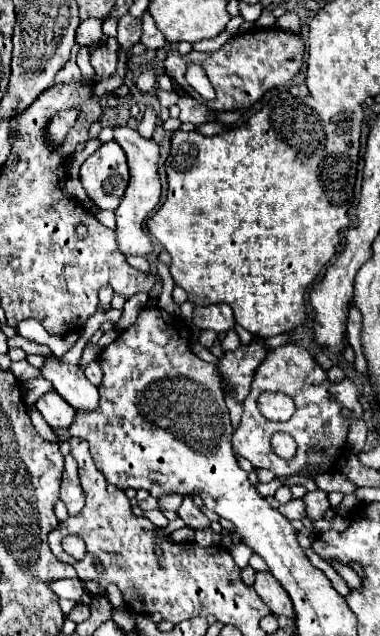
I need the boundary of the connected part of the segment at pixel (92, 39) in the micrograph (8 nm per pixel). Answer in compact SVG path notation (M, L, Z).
M86 18L80 22L76 30L76 42L80 46L96 46L102 40L102 20L98 18Z

